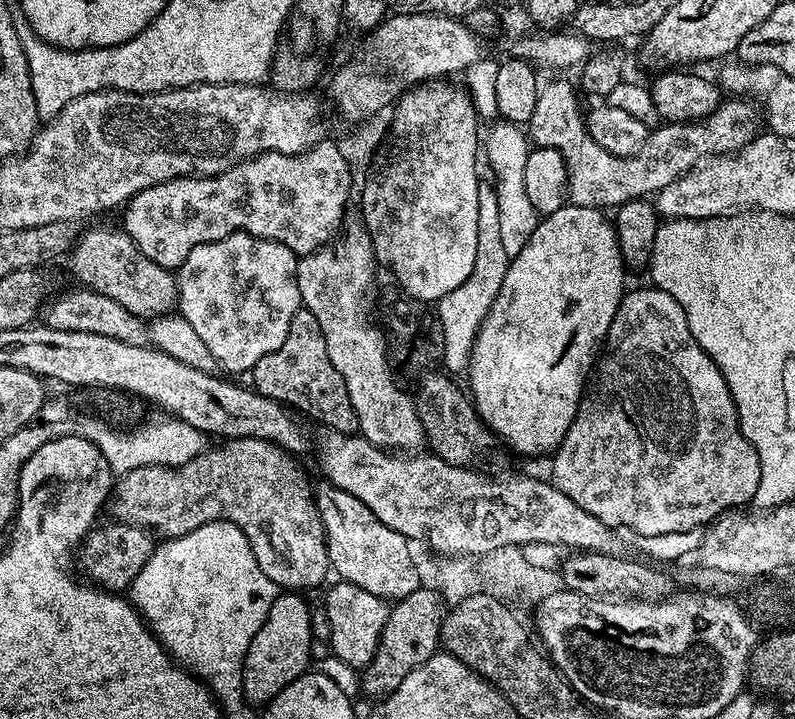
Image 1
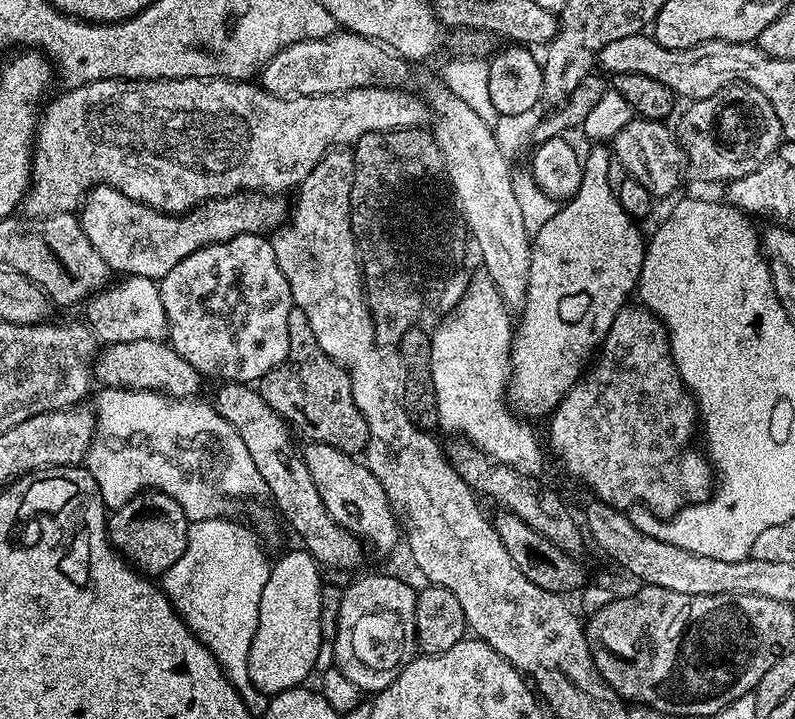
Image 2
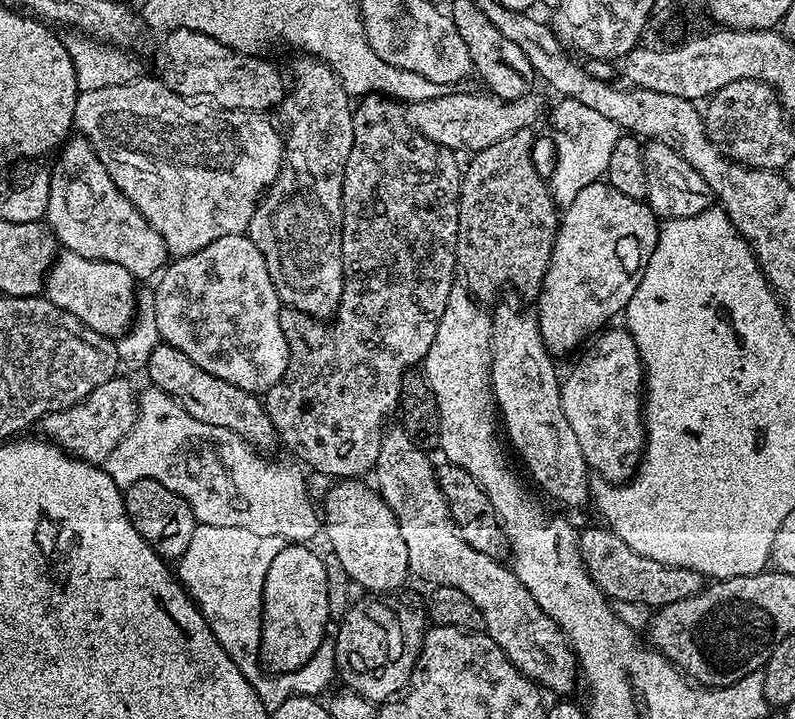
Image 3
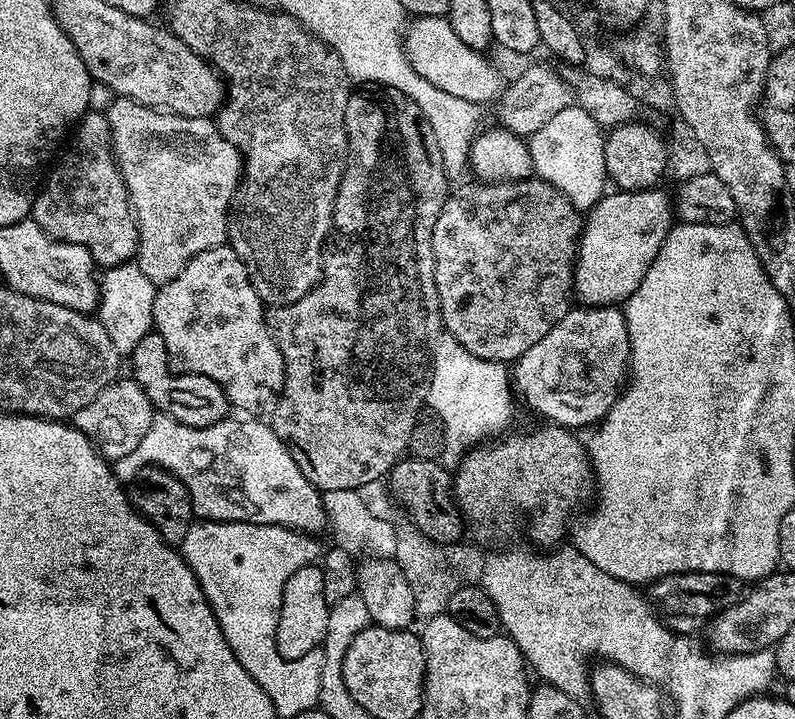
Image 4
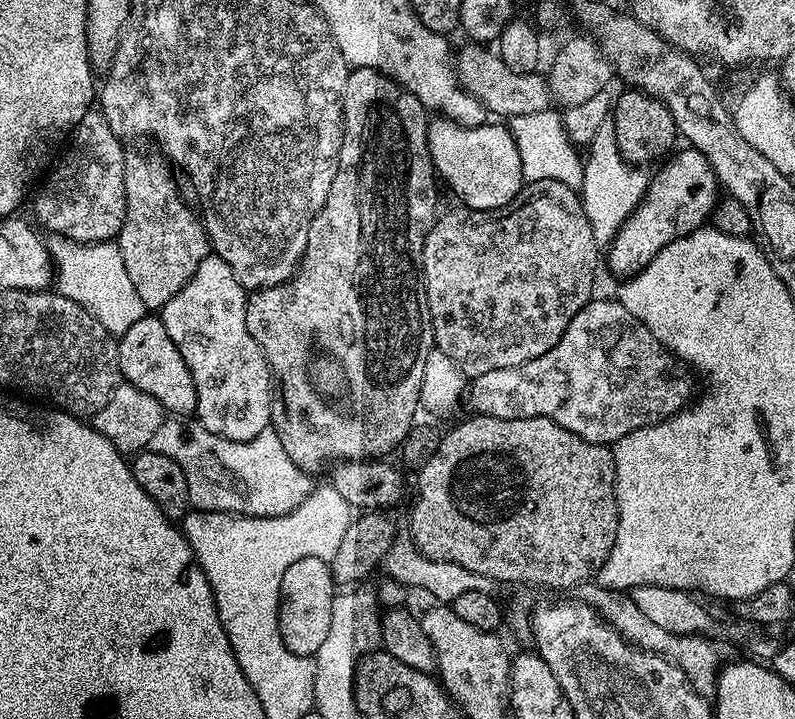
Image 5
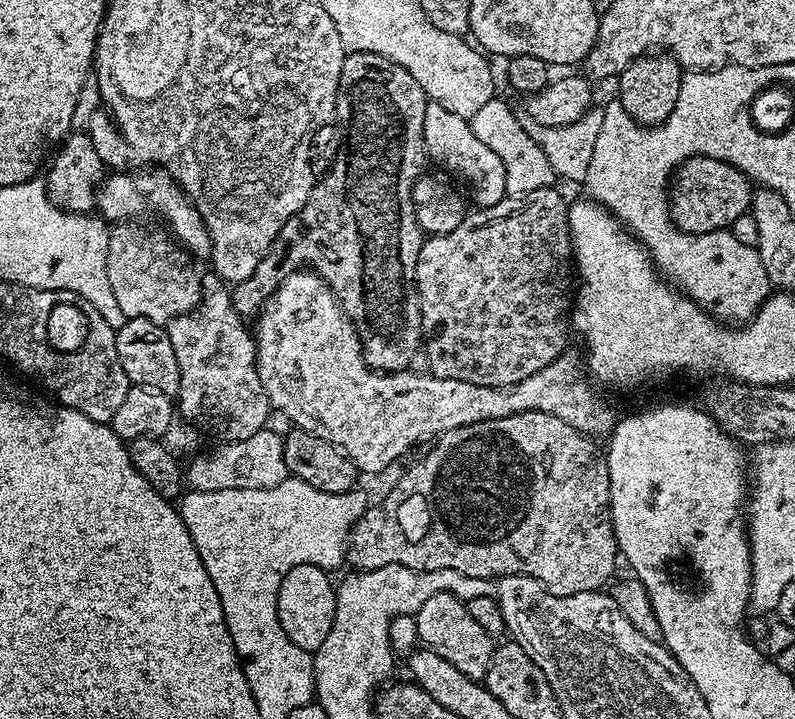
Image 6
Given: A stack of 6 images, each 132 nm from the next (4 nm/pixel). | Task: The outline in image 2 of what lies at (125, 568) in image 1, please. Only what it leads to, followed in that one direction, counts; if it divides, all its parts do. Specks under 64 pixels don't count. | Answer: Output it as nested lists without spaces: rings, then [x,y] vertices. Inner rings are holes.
[[[155,490],[140,492],[121,508],[107,513],[108,543],[136,569],[149,577],[160,578],[186,550],[188,520],[182,506],[170,498],[170,494]]]

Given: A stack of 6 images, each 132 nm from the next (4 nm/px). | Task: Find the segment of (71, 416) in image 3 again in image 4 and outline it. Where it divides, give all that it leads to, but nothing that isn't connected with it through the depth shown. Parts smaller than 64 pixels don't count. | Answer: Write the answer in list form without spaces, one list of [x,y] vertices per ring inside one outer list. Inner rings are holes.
[[[117,378],[101,390],[98,398],[90,402],[90,406],[82,406],[82,410],[76,412],[74,426],[82,434],[86,434],[86,438],[105,460],[115,462],[126,458],[126,454],[138,447],[138,442],[142,442],[146,435],[146,430],[150,430],[153,415],[150,398],[146,398],[135,380]]]

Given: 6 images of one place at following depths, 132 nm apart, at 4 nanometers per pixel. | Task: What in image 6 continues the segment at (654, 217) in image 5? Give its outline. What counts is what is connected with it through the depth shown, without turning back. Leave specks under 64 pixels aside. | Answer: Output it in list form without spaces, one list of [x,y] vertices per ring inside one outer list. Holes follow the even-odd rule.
[[[709,156],[690,157],[675,170],[670,184],[671,221],[691,236],[719,232],[751,209],[753,191],[753,181],[733,164]]]

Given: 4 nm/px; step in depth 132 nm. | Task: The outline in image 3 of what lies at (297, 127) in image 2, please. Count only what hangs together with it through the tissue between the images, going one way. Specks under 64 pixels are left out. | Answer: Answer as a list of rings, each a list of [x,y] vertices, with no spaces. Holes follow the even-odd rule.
[[[137,78],[130,84],[81,92],[74,106],[75,131],[97,152],[114,186],[162,234],[173,257],[194,254],[223,236],[247,233],[256,205],[280,173],[284,157],[281,129],[263,120],[261,113],[197,102],[178,95],[158,78],[151,79]],[[452,90],[443,96],[422,102],[411,101],[406,108],[409,126],[435,144],[441,144],[443,148],[465,148],[468,154],[475,154],[486,146],[494,146],[494,142],[506,138],[506,134],[514,134],[529,127],[533,123],[531,120],[540,112],[540,104],[532,94],[516,101],[504,101],[491,94],[479,96],[476,92],[460,91],[464,90]]]

